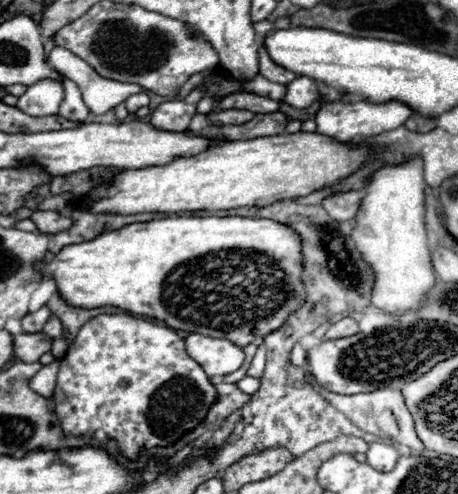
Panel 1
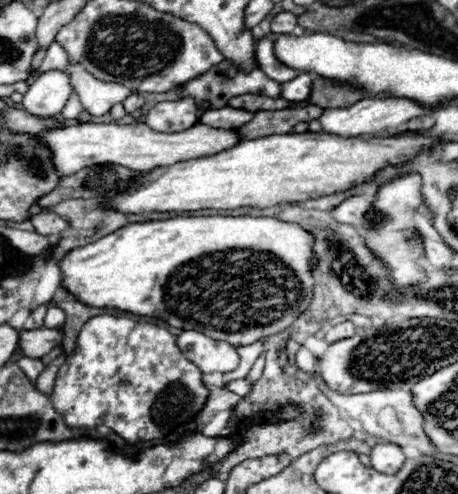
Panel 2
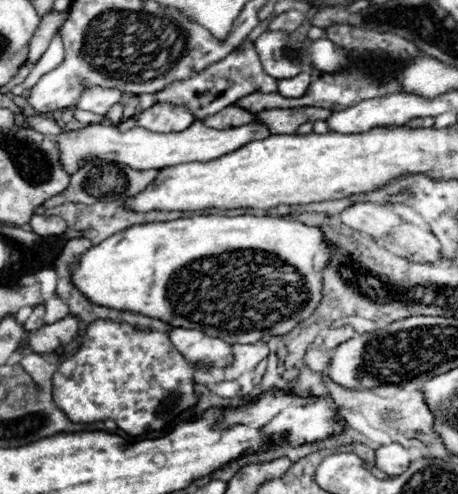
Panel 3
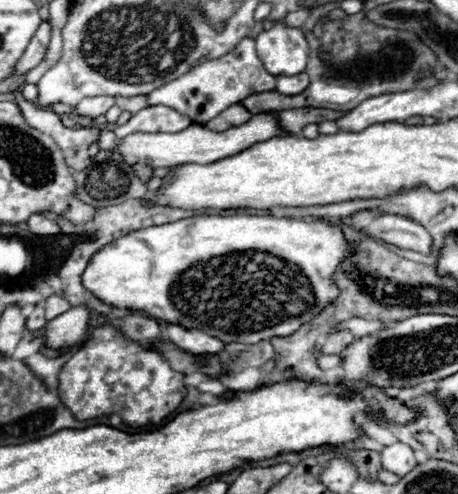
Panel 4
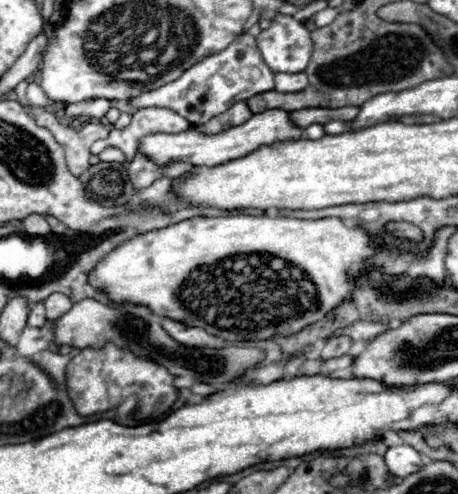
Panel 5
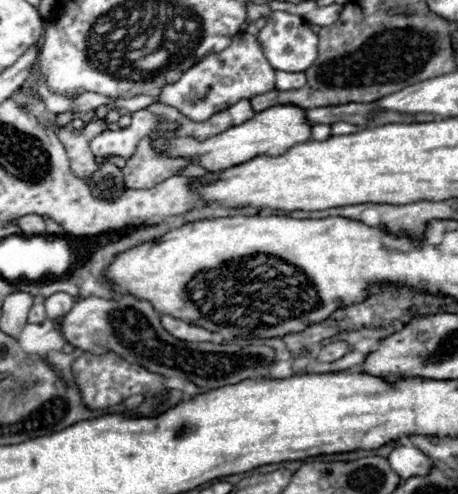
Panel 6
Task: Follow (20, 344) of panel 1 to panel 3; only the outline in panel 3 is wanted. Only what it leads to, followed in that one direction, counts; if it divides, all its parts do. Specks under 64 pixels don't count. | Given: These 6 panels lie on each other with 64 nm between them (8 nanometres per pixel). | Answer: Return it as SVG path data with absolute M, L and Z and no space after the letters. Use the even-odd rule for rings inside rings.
M68 314L66 318L54 322L54 324L44 324L36 332L28 332L28 344L34 348L38 354L48 354L54 352L60 346L70 344L78 336L78 316Z

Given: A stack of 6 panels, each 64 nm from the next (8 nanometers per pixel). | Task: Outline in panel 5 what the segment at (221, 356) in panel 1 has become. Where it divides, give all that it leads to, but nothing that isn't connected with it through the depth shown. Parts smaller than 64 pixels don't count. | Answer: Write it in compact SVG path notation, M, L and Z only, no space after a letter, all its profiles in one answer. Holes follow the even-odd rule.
M164 318L162 320L162 328L174 338L178 340L180 344L186 344L186 346L212 346L212 348L222 348L224 346L224 340L218 338L218 336L212 336L208 334L206 330L202 328L194 328L194 326L186 326L182 322L176 322L176 320L170 320L170 318Z

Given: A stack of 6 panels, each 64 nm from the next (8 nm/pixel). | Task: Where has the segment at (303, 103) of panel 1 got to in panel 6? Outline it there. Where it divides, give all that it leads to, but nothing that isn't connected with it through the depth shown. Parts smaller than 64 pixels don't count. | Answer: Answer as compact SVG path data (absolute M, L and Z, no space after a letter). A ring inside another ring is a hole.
M284 70L276 72L278 90L294 90L294 88L302 88L304 84L306 84L306 74L302 72L284 72Z

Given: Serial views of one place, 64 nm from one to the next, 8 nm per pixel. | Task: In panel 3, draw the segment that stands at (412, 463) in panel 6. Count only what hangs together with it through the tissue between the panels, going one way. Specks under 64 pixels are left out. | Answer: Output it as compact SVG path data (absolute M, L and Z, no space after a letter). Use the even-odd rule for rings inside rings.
M388 444L376 450L376 466L386 474L398 476L410 466L410 454L402 444Z

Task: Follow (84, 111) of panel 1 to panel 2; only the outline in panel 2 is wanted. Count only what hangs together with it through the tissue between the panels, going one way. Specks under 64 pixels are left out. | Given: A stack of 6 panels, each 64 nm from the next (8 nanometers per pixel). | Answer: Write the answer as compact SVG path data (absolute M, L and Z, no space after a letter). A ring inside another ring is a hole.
M72 94L72 98L68 100L68 104L62 110L62 116L64 116L64 120L74 120L74 118L80 116L80 112L82 112L82 106L78 102L78 96Z

